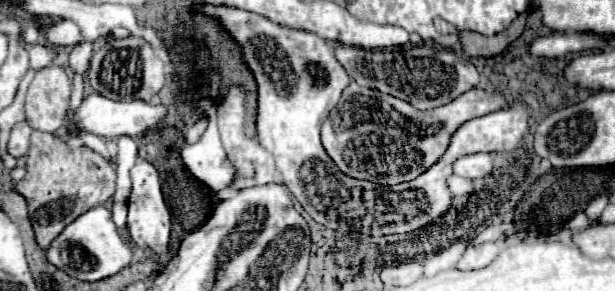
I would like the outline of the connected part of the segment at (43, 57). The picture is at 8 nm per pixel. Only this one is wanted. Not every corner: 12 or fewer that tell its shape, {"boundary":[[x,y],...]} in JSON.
{"boundary":[[30,46],[30,68],[50,66],[56,48]]}

